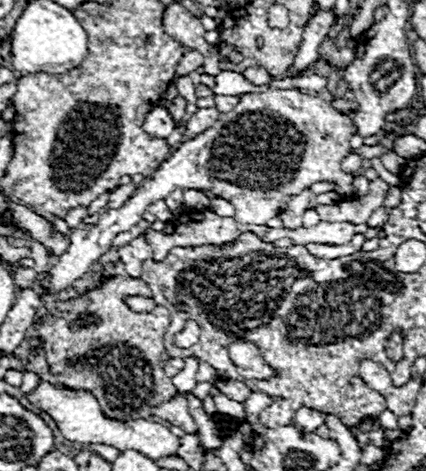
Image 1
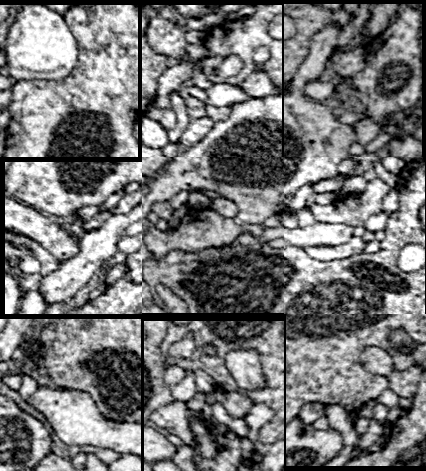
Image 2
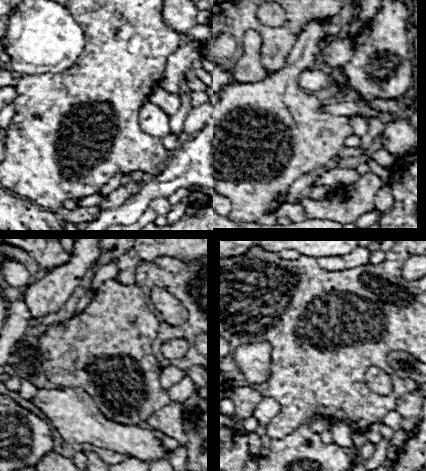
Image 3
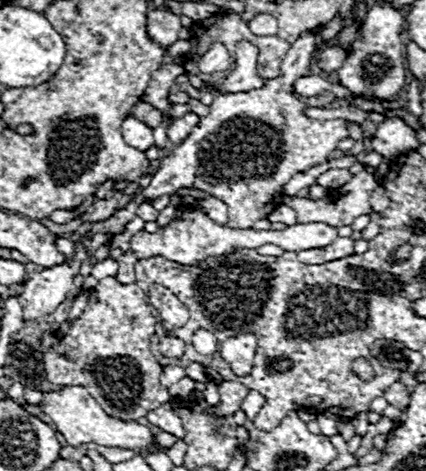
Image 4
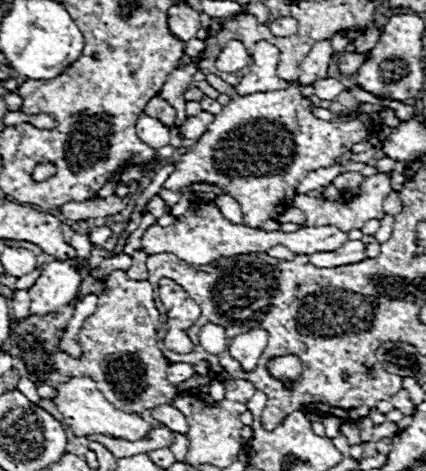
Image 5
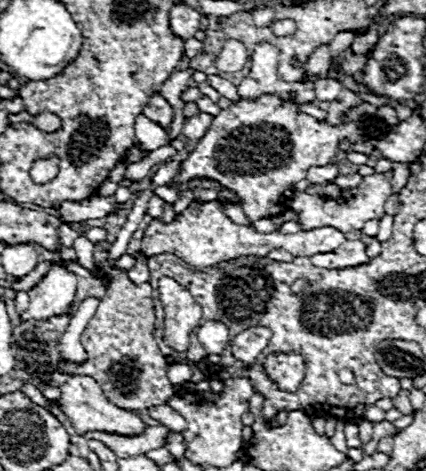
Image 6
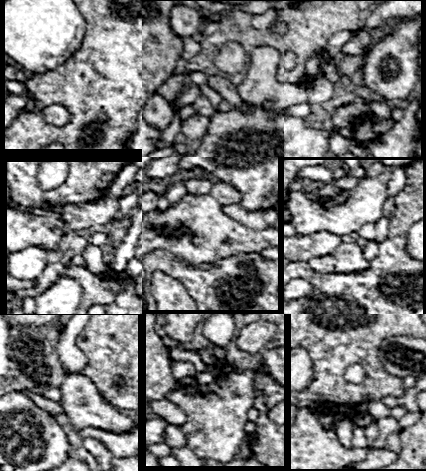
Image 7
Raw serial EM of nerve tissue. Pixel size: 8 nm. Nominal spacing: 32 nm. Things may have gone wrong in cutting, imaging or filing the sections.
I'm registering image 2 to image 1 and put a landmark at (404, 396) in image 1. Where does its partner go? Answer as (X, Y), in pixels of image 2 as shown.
(407, 378)

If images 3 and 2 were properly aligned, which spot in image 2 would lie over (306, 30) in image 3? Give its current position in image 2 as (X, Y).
(318, 42)

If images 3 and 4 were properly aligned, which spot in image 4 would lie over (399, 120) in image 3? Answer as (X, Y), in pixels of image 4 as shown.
(391, 121)

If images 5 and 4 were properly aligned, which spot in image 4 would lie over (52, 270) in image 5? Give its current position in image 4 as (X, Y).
(42, 278)

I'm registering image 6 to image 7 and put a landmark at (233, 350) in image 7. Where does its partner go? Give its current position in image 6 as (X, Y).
(229, 355)

